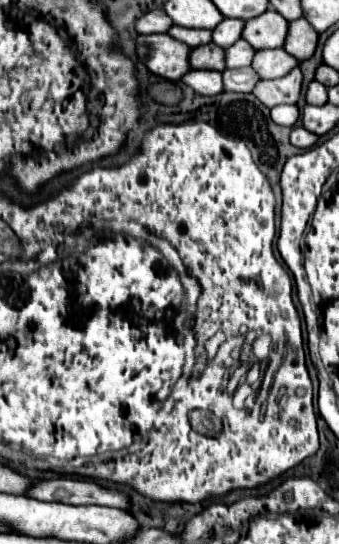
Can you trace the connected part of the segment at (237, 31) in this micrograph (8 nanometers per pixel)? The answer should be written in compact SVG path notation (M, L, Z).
M224 18L224 20L212 30L212 42L218 44L220 48L228 48L230 44L234 44L234 42L240 38L242 26L244 26L244 20Z

